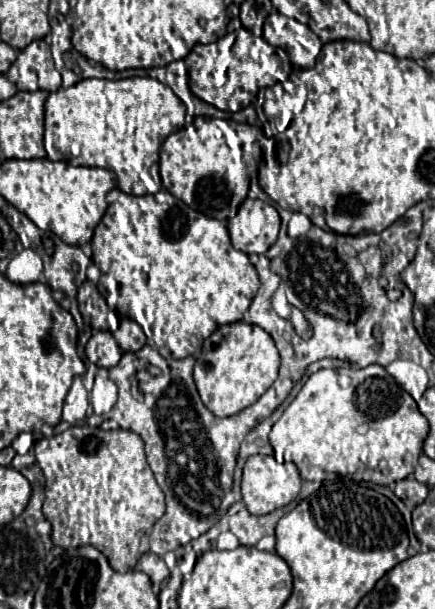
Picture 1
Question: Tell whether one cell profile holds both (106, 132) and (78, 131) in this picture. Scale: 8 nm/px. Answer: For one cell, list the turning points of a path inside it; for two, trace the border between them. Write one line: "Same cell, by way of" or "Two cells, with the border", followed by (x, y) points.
Same cell, by way of (92, 132)

